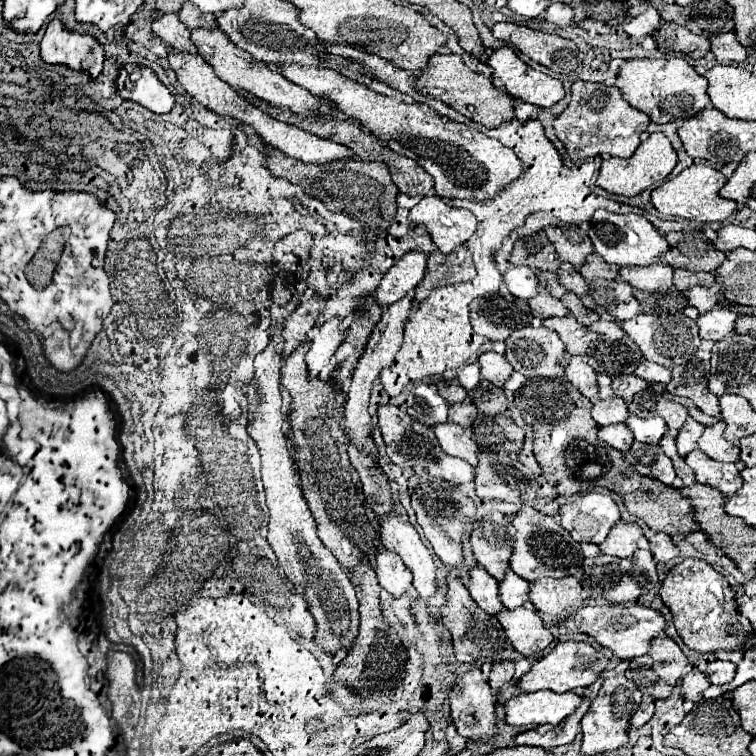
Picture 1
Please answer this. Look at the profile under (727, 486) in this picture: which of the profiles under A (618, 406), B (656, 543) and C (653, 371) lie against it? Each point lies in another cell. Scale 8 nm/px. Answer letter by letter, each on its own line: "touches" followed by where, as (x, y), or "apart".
A: apart
B: apart
C: apart

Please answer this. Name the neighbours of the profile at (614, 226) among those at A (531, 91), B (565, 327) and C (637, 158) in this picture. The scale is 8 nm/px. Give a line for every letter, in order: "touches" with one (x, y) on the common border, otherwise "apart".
A: apart
B: apart
C: apart

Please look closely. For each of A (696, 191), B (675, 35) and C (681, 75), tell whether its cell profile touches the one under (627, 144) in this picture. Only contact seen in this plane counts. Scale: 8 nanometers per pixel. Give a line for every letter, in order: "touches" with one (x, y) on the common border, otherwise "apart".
A: apart
B: apart
C: touches (632, 105)

